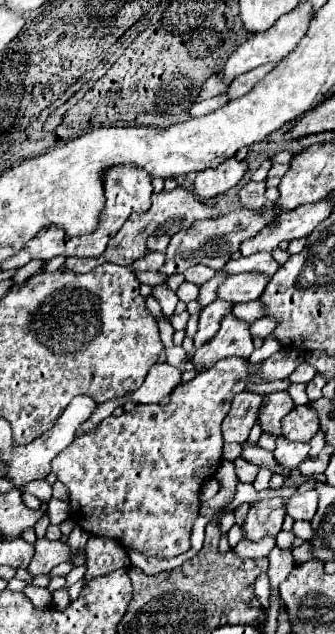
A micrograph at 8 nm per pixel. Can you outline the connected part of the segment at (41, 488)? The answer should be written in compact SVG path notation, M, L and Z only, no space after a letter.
M40 480L40 482L30 482L24 492L30 492L34 494L40 502L50 502L52 498L52 486L46 482L46 480Z

